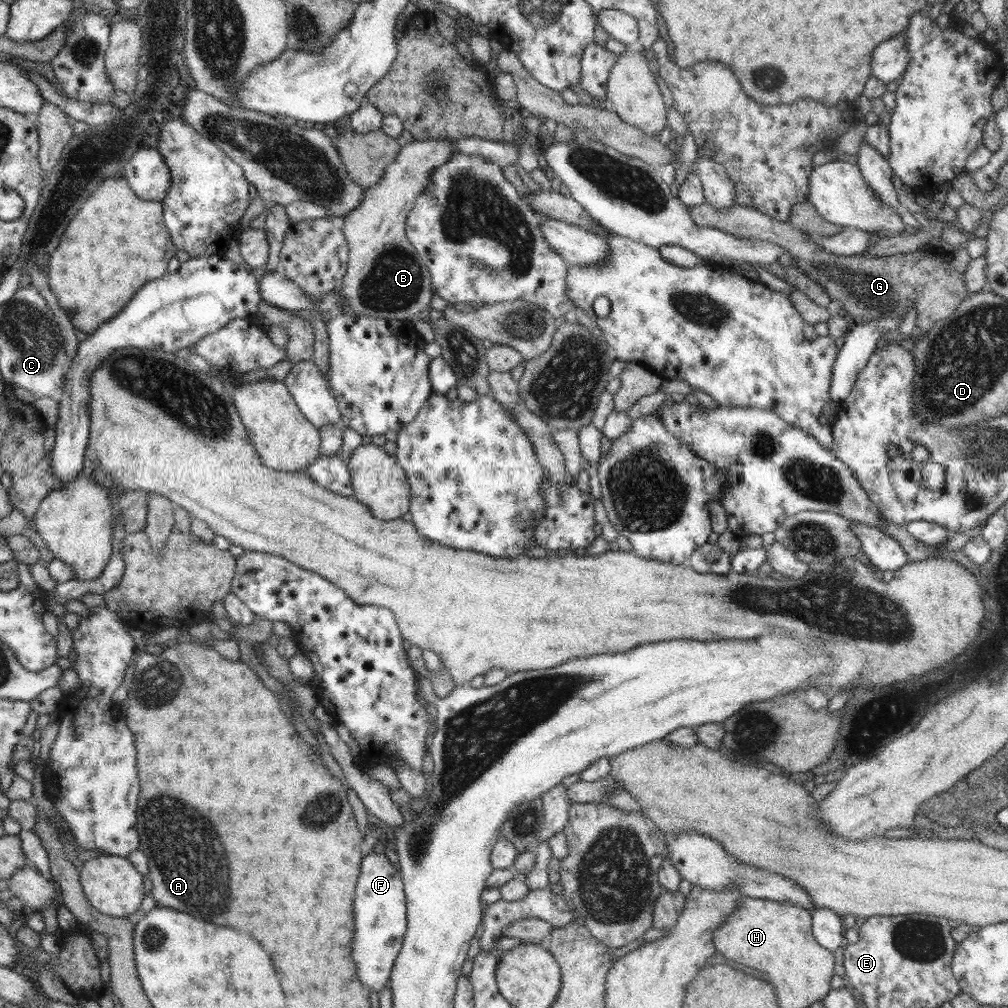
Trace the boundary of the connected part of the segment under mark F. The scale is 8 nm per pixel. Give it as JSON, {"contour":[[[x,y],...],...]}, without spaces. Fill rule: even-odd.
{"contour":[[[371,852],[364,856],[353,900],[356,934],[352,942],[352,960],[362,984],[382,992],[389,984],[394,961],[400,952],[407,929],[407,908],[401,872],[386,855]]]}

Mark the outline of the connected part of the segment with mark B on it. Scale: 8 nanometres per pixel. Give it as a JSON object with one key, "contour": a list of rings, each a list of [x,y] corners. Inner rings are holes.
{"contour":[[[429,138],[424,141],[408,141],[401,146],[395,161],[386,166],[383,177],[374,186],[364,190],[359,206],[341,218],[340,225],[350,251],[346,275],[337,290],[342,296],[338,314],[354,313],[384,320],[413,321],[419,313],[429,309],[433,298],[432,279],[428,268],[422,263],[416,249],[407,239],[405,222],[407,214],[415,205],[417,196],[420,196],[429,184],[433,170],[448,162],[454,154],[455,148],[450,139]]]}

